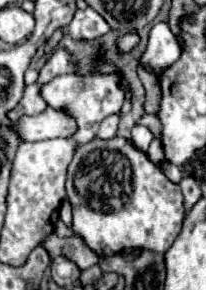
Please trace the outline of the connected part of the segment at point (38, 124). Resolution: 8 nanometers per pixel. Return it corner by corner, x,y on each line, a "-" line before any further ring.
47,106
47,110
38,116
21,118
19,124
19,134
27,142
47,138
71,138
75,130
75,118
71,118
71,114
67,114
65,110
51,110
51,106

